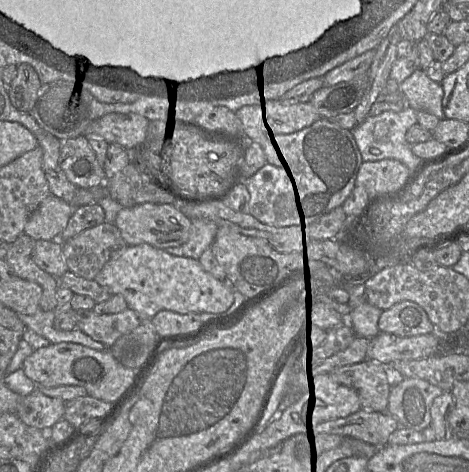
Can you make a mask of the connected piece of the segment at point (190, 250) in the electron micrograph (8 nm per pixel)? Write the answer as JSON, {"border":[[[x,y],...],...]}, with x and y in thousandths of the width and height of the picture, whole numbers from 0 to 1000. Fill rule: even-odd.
{"border":[[[407,464],[405,500],[380,523],[356,525],[352,532],[367,542],[424,551],[435,532],[448,528],[467,475],[437,464]]]}

